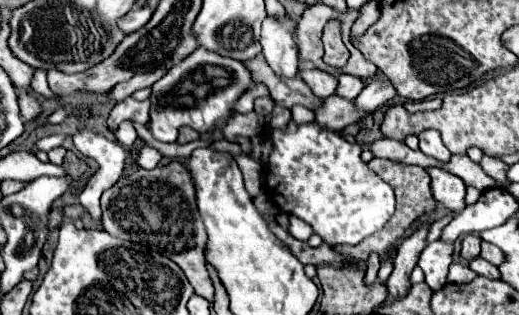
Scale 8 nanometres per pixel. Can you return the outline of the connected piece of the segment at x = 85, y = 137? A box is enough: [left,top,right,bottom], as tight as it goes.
[74,131,146,219]

